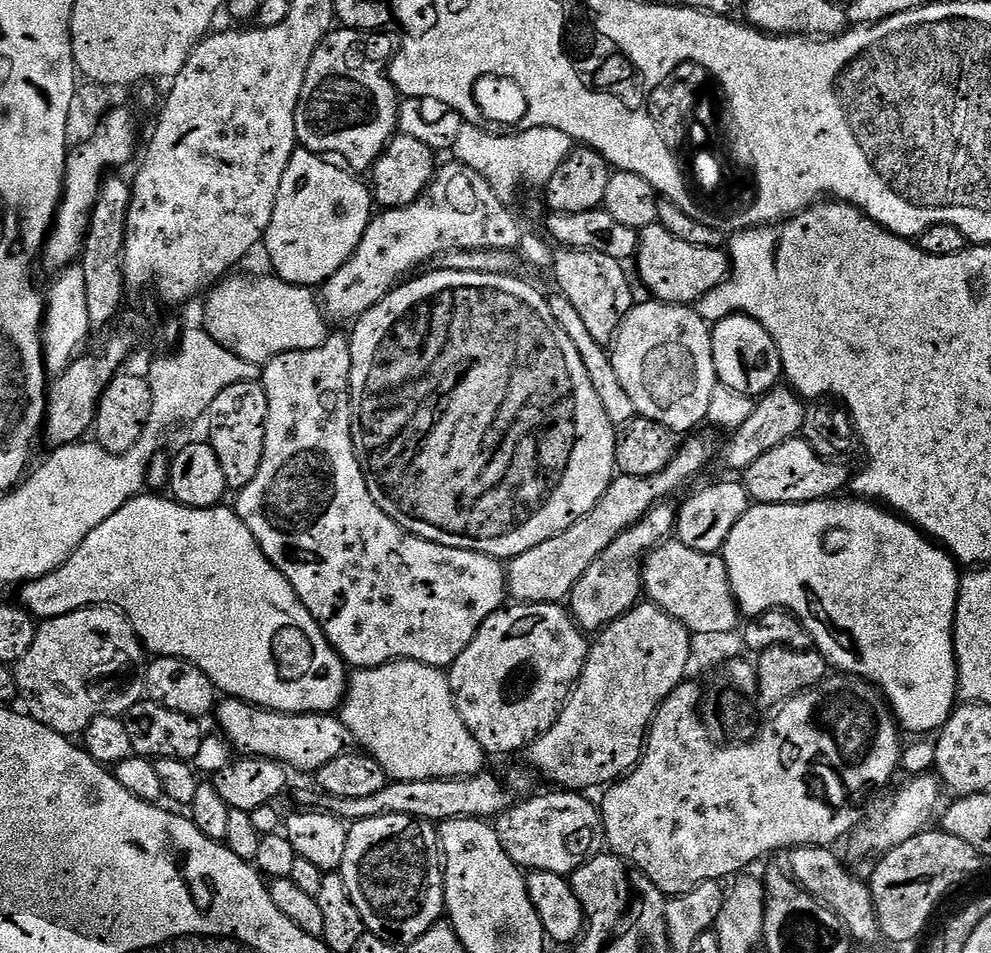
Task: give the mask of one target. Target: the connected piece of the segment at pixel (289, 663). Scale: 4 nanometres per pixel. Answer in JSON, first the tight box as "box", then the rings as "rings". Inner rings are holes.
{"box":[19,495,346,714],"rings":[[[137,495],[128,501],[123,508],[119,508],[102,526],[94,531],[72,551],[72,556],[60,568],[54,572],[48,572],[45,576],[39,576],[36,580],[27,581],[19,589],[19,603],[27,608],[33,616],[41,621],[53,620],[56,616],[65,616],[71,612],[77,612],[80,608],[93,606],[115,606],[123,612],[132,623],[132,629],[140,638],[149,653],[156,656],[180,656],[183,660],[190,660],[203,670],[212,683],[221,693],[238,700],[247,700],[253,706],[269,709],[273,712],[287,712],[289,714],[328,714],[340,704],[340,699],[346,692],[346,665],[340,656],[324,637],[320,623],[309,614],[306,606],[292,589],[288,579],[264,557],[263,547],[250,534],[239,516],[231,507],[217,506],[214,508],[185,508],[183,504],[177,504],[175,499],[159,500],[156,496]]]}

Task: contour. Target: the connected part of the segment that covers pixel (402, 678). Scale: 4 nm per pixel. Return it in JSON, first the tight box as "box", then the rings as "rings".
{"box":[350,660,486,781],"rings":[[[397,660],[390,664],[383,664],[381,668],[370,668],[360,670],[355,673],[356,677],[351,677],[350,688],[356,692],[369,692],[368,713],[364,716],[364,744],[371,755],[375,756],[376,761],[384,768],[393,781],[398,780],[450,780],[461,776],[475,776],[477,772],[485,767],[484,759],[486,753],[480,747],[480,743],[464,725],[464,720],[460,712],[456,709],[456,698],[452,695],[452,686],[449,677],[439,668],[430,668],[426,664],[416,664],[413,660]]]}

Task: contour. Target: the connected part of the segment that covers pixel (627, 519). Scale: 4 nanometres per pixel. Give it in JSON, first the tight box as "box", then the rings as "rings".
{"box":[506,440,712,604],"rings":[[[688,440],[685,444],[683,441],[679,445],[676,457],[668,463],[666,470],[662,470],[658,474],[646,478],[617,475],[613,479],[612,485],[606,490],[604,497],[594,506],[594,510],[590,510],[581,520],[571,524],[562,534],[534,546],[529,552],[511,557],[506,568],[506,588],[511,599],[525,604],[551,604],[563,601],[571,593],[572,587],[578,582],[578,578],[582,578],[582,574],[586,574],[588,567],[599,558],[602,550],[606,550],[606,546],[610,546],[610,542],[614,542],[614,538],[622,535],[627,528],[635,526],[651,508],[667,501],[671,492],[676,492],[683,484],[690,483],[711,460],[712,448],[706,441]]]}

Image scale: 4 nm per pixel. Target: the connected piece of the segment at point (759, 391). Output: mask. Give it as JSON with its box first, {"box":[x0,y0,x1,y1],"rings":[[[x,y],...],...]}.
{"box":[712,314,782,398],"rings":[[[737,314],[726,316],[712,328],[714,366],[721,385],[737,396],[759,398],[777,387],[782,376],[780,351],[770,333],[755,318]]]}

